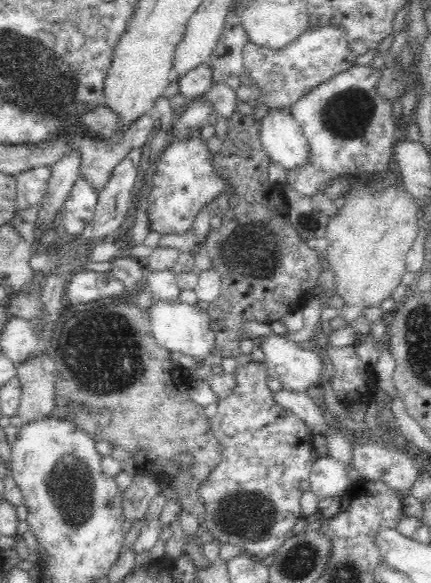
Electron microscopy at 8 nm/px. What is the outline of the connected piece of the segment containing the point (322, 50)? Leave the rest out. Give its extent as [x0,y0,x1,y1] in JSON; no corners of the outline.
[242,23,358,110]

